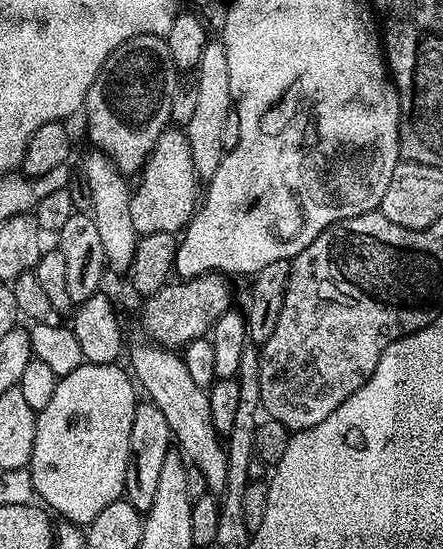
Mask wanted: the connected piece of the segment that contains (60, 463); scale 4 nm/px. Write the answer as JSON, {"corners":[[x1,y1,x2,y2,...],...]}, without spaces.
{"corners":[[85,362,68,376,59,377,59,385,53,390,49,406,37,413,37,434,29,465,35,494,56,517,69,520,72,524,88,526,105,506,117,502,123,496,125,470,129,462,129,430,133,430,137,385,128,369,119,367,118,363]]}

